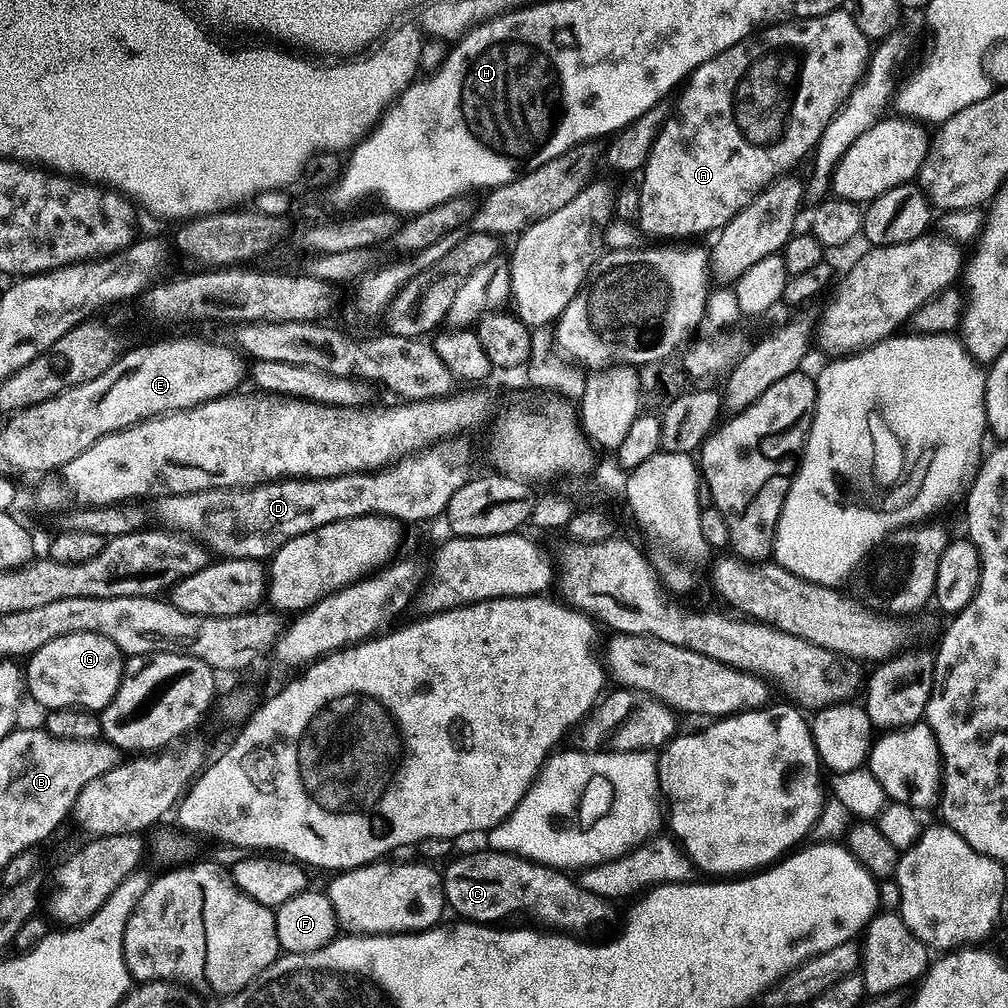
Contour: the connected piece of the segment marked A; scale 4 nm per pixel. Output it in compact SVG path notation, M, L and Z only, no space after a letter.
M833 10L831 12L821 12L819 14L809 14L803 18L793 18L783 22L777 22L771 26L764 26L759 29L755 34L746 37L746 42L754 42L758 44L758 50L756 52L776 52L776 54L770 54L762 60L762 56L750 56L750 66L740 74L740 78L736 80L734 84L734 106L742 108L738 120L736 120L736 126L738 126L738 134L744 134L744 136L786 136L784 142L780 144L780 156L760 156L758 150L754 150L752 146L748 146L746 142L742 142L740 136L724 136L720 130L714 130L714 122L710 120L710 98L708 98L708 90L710 90L710 80L714 80L714 72L720 74L720 68L718 64L711 64L714 62L714 58L710 58L706 62L702 62L702 66L698 66L693 70L692 75L688 77L686 83L679 89L680 97L676 100L676 109L673 110L672 116L668 116L664 120L664 125L658 128L656 137L652 142L652 148L649 151L648 160L644 162L642 167L642 175L639 177L638 183L640 185L640 203L635 205L634 212L636 212L636 220L640 223L640 228L648 236L661 236L661 241L664 242L676 242L681 238L700 238L703 232L709 232L709 234L715 233L717 230L726 226L726 222L730 222L730 218L734 218L734 214L738 214L738 210L742 210L745 206L752 201L765 186L771 184L777 176L787 173L798 160L802 159L804 155L806 157L816 147L816 143L822 136L822 130L826 130L826 126L834 118L834 114L843 104L846 102L846 98L850 98L850 94L856 88L856 83L859 82L864 76L864 71L868 68L868 58L870 55L870 41L866 38L866 34L862 34L862 30L858 30L858 22L852 17L851 11Z

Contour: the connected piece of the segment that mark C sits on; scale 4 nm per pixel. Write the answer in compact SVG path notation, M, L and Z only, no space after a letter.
M491 850L486 852L465 852L463 854L457 855L455 858L449 859L447 863L443 865L442 875L444 877L444 902L449 909L452 908L457 912L459 919L464 922L475 922L477 924L492 924L493 922L500 922L503 916L512 916L515 912L533 912L540 920L545 920L545 925L553 926L558 930L567 930L572 934L580 934L585 930L590 930L590 922L596 923L597 926L603 925L605 920L602 918L602 914L610 914L610 904L609 901L605 900L603 896L595 896L582 890L579 883L576 883L573 879L572 881L566 877L566 875L561 869L551 868L545 864L536 864L533 860L528 860L525 856L517 856L515 852L493 852Z

